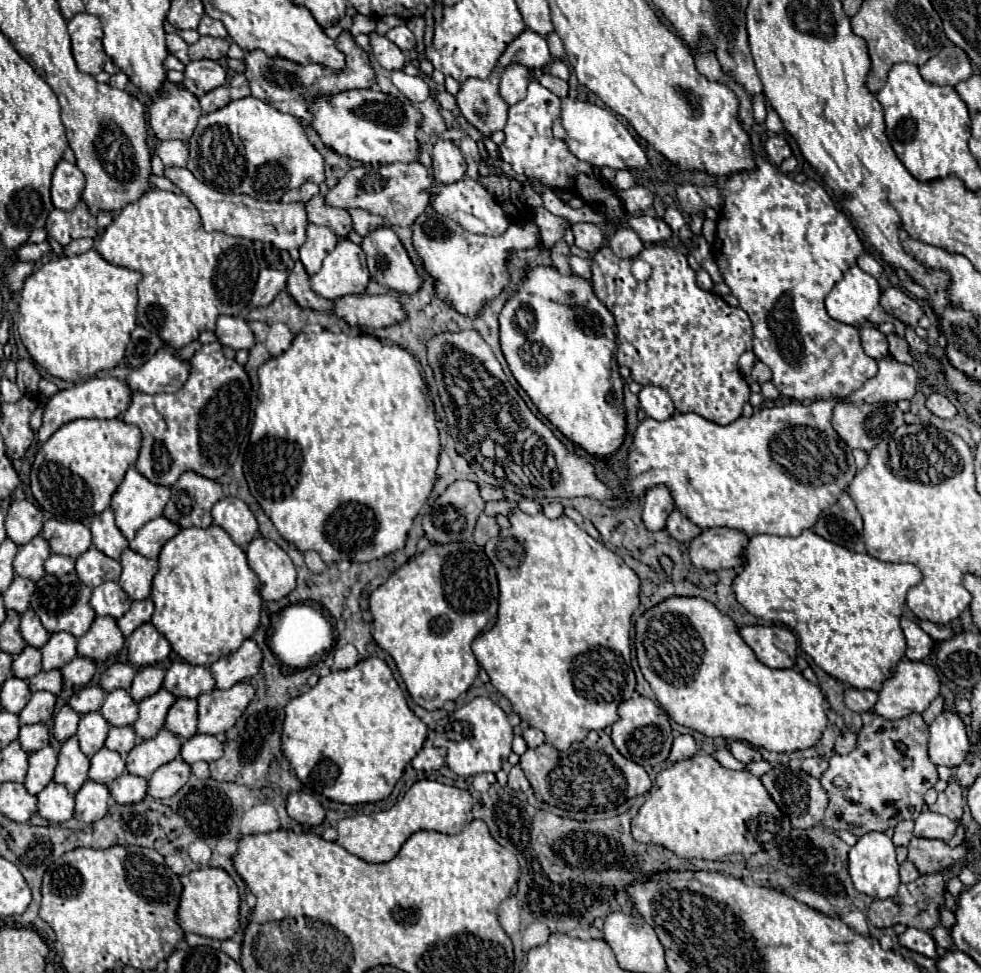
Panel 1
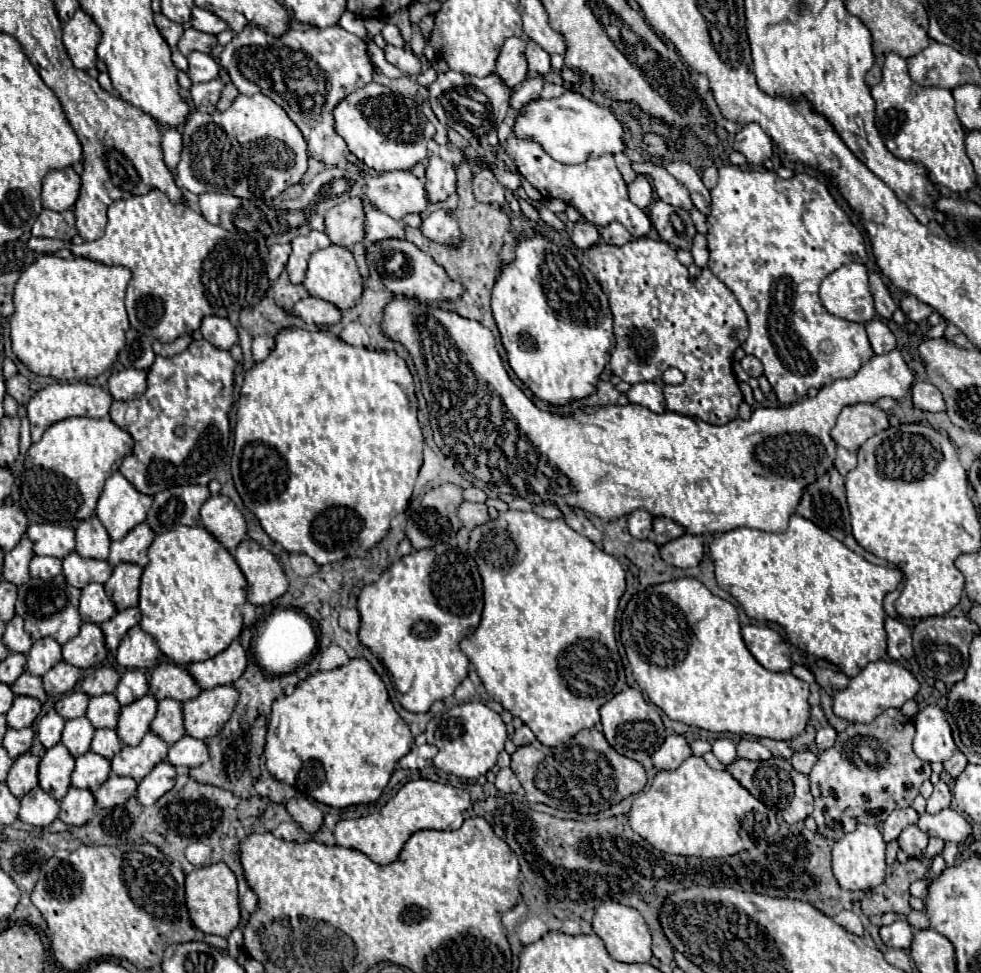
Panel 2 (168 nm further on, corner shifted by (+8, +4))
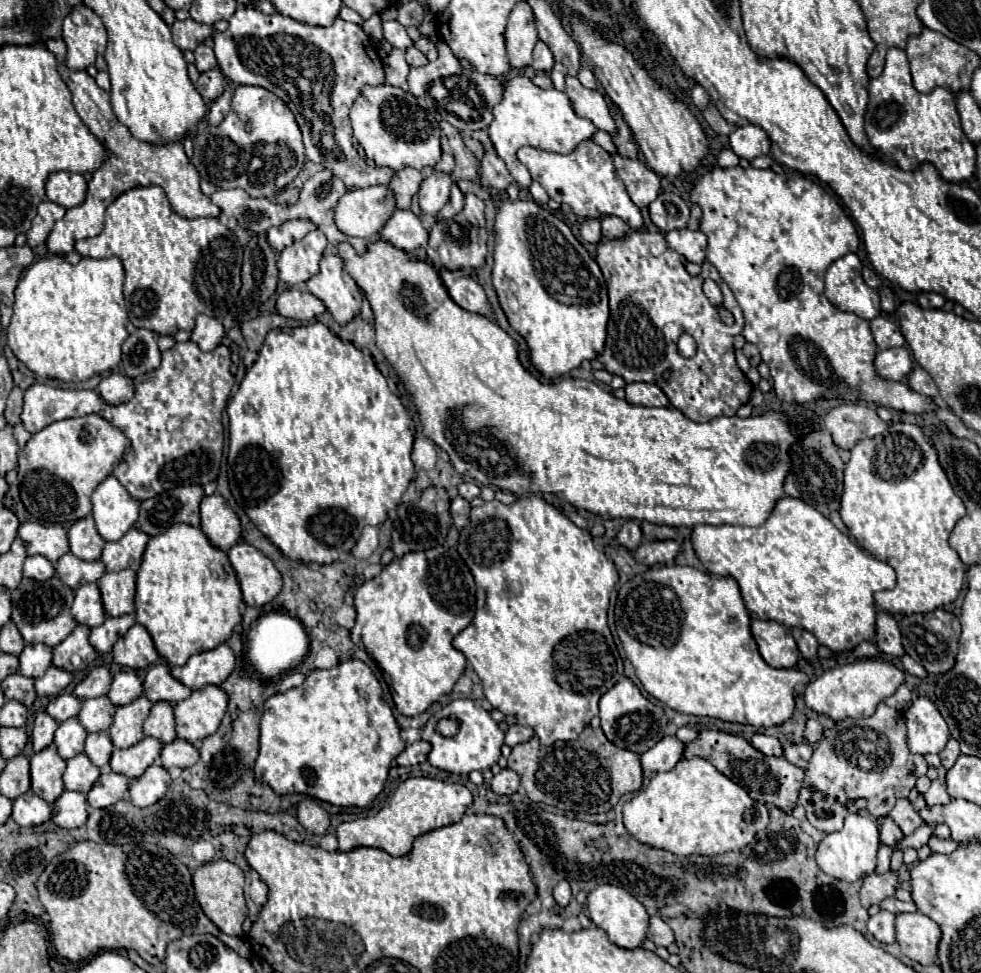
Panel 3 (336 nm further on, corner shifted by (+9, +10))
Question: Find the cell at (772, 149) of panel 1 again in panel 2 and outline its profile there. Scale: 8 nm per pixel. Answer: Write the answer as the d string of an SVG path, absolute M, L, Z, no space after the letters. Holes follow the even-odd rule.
M747 123L735 135L733 147L743 153L751 165L761 165L773 155L773 141L757 123Z

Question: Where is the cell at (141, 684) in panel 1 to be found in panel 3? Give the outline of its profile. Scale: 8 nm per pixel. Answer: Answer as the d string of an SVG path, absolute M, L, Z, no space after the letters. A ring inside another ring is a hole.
M120 671L114 675L108 691L108 699L112 701L112 705L118 707L118 705L132 703L140 695L142 695L142 681L134 671Z

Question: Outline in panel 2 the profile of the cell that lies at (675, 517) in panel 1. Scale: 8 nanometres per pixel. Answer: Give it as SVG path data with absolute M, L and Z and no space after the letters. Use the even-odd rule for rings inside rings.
M655 517L653 519L653 533L655 533L655 543L657 545L665 545L669 543L671 539L677 539L685 533L685 529L675 523L673 519L667 519L667 517Z

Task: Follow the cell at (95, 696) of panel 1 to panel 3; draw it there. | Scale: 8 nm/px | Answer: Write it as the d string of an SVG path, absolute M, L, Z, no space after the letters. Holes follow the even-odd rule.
M62 693L58 697L54 697L46 709L46 713L56 721L56 723L62 723L70 717L76 717L78 711L80 711L80 699L74 697L74 695L68 695L68 693Z

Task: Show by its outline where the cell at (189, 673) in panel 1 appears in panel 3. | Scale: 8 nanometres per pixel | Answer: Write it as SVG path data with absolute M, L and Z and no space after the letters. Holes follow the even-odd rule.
M152 665L148 667L148 675L144 679L144 695L156 703L156 701L168 701L168 703L178 703L186 699L192 691L176 681L170 675L170 669L166 665Z

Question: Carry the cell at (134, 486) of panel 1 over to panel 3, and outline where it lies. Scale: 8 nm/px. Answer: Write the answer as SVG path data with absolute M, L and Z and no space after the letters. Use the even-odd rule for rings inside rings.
M110 475L92 493L92 515L104 541L118 541L138 521L140 503Z

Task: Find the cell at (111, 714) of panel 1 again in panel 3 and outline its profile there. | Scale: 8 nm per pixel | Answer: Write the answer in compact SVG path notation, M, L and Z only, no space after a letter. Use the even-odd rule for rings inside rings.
M108 697L84 699L84 701L82 701L82 709L80 709L80 713L78 713L78 721L80 721L80 725L82 725L88 733L108 731L110 725L112 725L114 711L116 711L116 707L108 701Z

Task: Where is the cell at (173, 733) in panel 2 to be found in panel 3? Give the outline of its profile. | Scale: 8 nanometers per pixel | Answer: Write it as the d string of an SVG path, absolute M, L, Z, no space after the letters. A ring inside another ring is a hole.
M158 701L152 705L148 719L144 721L144 735L158 739L162 745L176 739L174 729L174 709L168 701Z

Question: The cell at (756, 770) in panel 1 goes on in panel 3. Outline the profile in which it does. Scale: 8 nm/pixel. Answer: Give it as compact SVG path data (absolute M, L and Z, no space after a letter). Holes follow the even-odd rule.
M676 737L660 739L652 749L640 755L644 771L670 771L684 755L684 743Z

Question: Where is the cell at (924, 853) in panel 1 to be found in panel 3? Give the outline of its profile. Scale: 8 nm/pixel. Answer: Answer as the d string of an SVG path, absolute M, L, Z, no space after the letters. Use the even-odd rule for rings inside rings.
M898 799L896 805L892 807L892 811L888 813L888 817L892 817L896 821L896 825L904 831L904 835L914 833L922 825L920 815L914 811L914 807L908 799Z

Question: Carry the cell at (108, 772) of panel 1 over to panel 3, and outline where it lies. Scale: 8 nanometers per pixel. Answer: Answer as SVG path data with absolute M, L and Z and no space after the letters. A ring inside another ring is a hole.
M80 753L66 761L64 789L86 793L96 783L98 777L100 777L100 771L88 761L88 757L84 753Z

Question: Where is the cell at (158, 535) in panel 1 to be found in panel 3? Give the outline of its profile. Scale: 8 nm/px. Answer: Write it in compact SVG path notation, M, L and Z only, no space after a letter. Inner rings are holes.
M132 527L122 539L106 543L102 549L100 561L106 565L106 571L122 571L122 569L138 569L142 563L142 555L148 543L148 535L140 533L140 529Z

